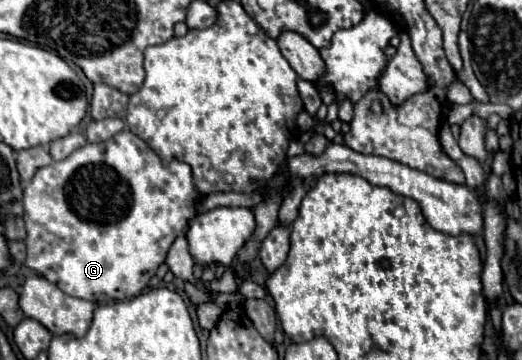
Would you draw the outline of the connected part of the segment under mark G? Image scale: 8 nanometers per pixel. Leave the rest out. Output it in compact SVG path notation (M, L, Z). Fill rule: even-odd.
M123 129L121 133L113 135L111 139L103 141L103 143L87 143L79 151L73 151L67 159L53 161L51 165L41 167L35 173L31 183L25 187L25 195L23 195L23 209L25 209L23 221L25 221L25 229L27 229L27 241L25 241L27 261L25 261L25 265L35 269L39 275L43 275L51 283L55 283L61 291L65 291L73 297L81 297L81 299L87 299L93 303L131 299L131 297L141 293L141 289L147 285L147 281L155 275L157 267L165 261L171 243L187 229L187 223L197 215L199 203L201 203L201 195L193 185L193 173L191 173L191 167L187 163L174 160L169 165L163 165L161 159L157 157L157 153L151 151L151 147L147 147L147 143L143 139L139 139L135 133Z

